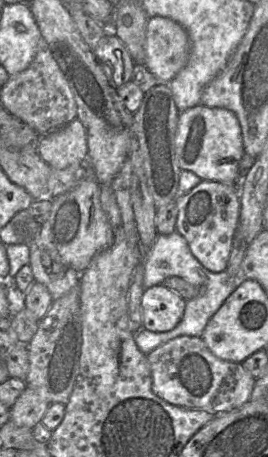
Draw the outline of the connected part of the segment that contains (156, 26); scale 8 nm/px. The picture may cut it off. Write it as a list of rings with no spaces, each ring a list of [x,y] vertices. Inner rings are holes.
[[[167,17],[149,18],[144,65],[160,82],[169,84],[183,69],[189,50],[189,36],[182,25]]]

